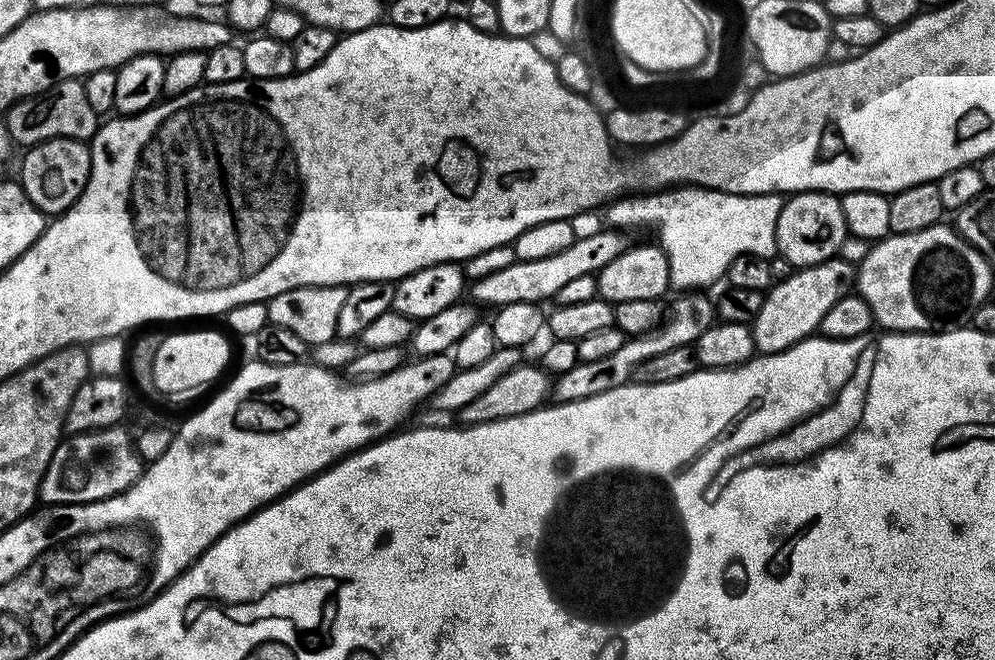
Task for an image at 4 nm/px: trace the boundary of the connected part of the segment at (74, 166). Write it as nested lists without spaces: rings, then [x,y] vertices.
[[[58,138],[33,144],[25,152],[28,153],[20,164],[18,183],[23,186],[26,198],[30,198],[38,211],[48,218],[55,218],[73,208],[90,178],[92,153],[89,145],[83,140]]]

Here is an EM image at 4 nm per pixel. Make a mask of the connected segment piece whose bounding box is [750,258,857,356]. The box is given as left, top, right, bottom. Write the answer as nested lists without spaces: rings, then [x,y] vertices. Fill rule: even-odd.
[[[839,258],[825,264],[815,264],[809,268],[793,270],[785,280],[777,280],[768,289],[758,318],[750,325],[756,343],[756,352],[769,356],[793,348],[798,342],[809,339],[819,329],[822,317],[834,302],[849,295],[857,278],[857,269]]]

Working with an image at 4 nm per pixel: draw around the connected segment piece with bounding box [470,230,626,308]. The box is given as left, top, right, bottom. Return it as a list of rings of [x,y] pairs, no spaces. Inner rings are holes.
[[[619,231],[592,232],[589,236],[581,235],[566,250],[558,254],[550,254],[550,258],[534,258],[533,260],[517,260],[506,266],[506,270],[495,271],[481,280],[473,280],[470,284],[470,296],[477,305],[492,304],[501,308],[514,302],[530,302],[543,305],[544,300],[555,301],[558,290],[567,286],[574,278],[596,276],[604,267],[609,266],[612,259],[618,258],[626,249],[626,243]]]

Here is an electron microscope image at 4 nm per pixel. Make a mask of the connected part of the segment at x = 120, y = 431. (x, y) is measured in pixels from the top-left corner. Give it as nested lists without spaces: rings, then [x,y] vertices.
[[[124,426],[99,428],[96,431],[69,435],[61,439],[60,444],[54,450],[54,458],[50,458],[50,466],[46,466],[46,474],[40,483],[39,499],[48,506],[93,504],[99,500],[122,494],[130,486],[134,486],[141,475],[142,461],[139,452],[136,451],[133,433],[128,433]]]

